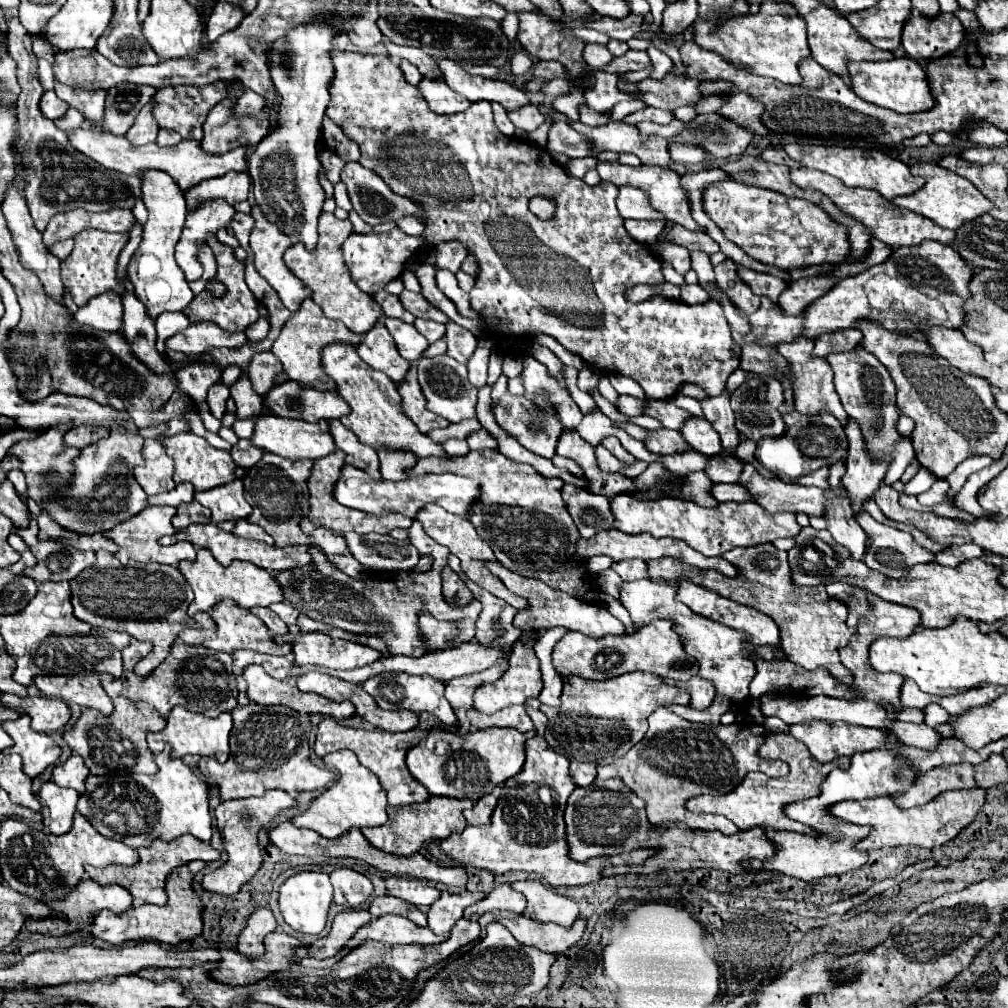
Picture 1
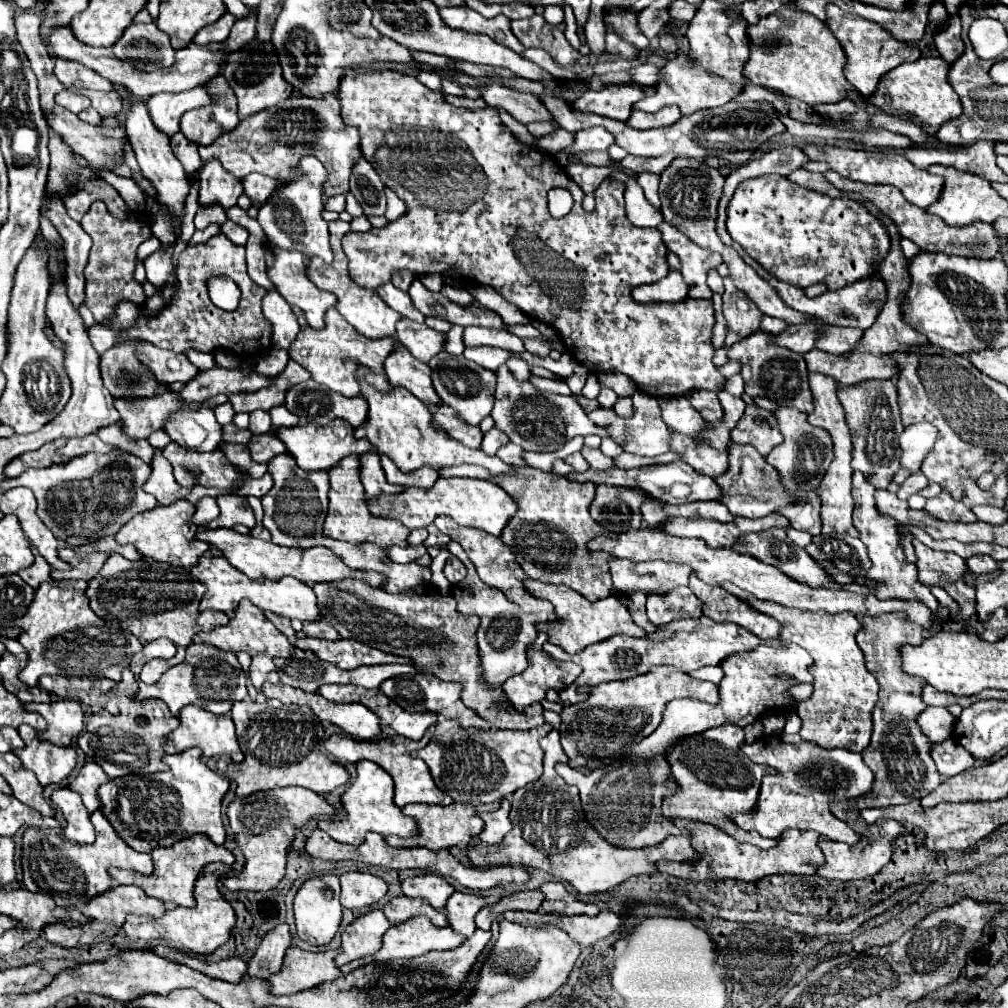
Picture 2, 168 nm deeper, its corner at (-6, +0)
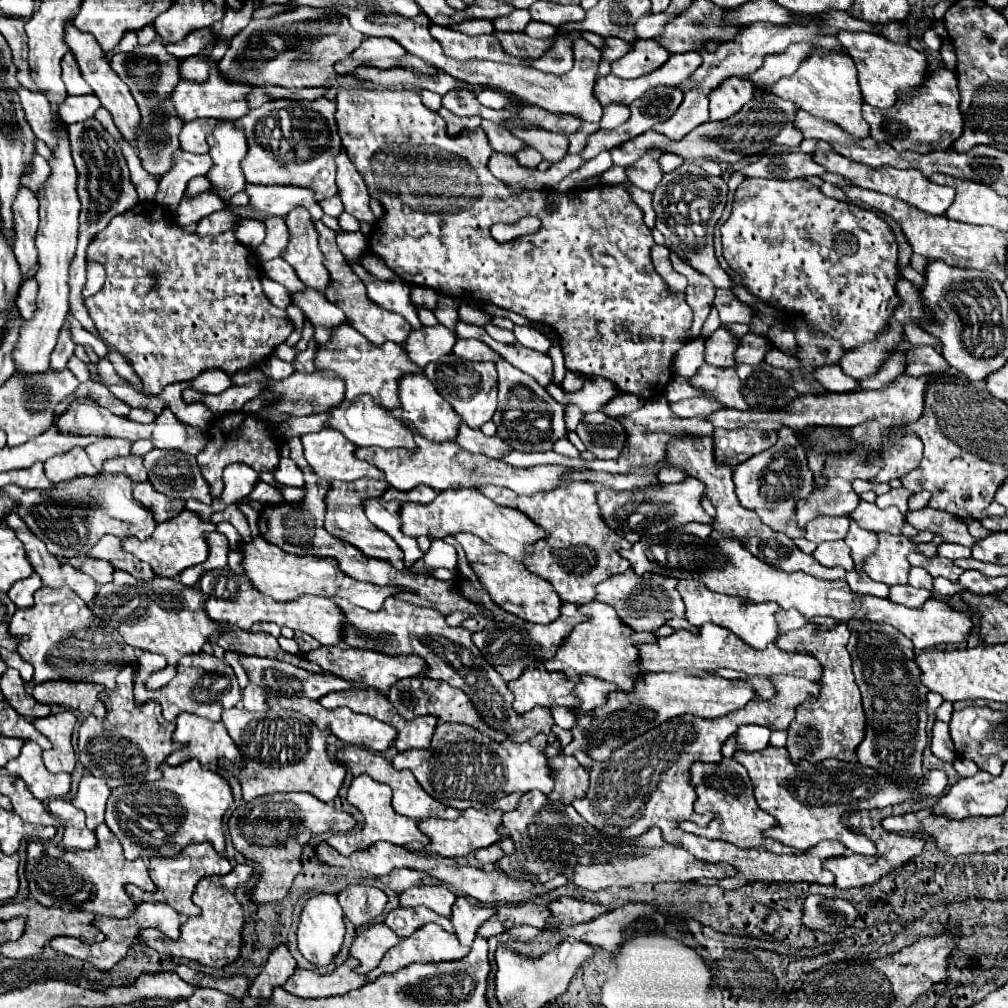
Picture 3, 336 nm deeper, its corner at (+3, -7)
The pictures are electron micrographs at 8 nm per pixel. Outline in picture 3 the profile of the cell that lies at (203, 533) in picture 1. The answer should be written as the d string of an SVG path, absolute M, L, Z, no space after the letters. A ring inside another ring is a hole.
M256 537L252 543L244 543L242 547L242 569L248 575L252 587L276 601L292 601L300 595L318 595L318 597L342 597L350 603L364 607L368 611L378 611L386 597L394 595L394 587L380 587L374 583L354 581L352 577L346 577L334 559L328 557L314 557L314 555L292 555L276 545L270 545L262 537Z

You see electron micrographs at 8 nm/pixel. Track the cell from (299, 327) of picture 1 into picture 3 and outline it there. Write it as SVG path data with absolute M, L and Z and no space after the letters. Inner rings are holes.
M338 325L332 329L330 341L326 345L318 345L316 357L314 357L316 371L332 371L336 373L344 385L346 385L346 399L354 401L360 395L372 395L372 399L380 405L384 405L388 411L398 407L398 377L406 373L422 373L408 357L402 345L398 343L384 343L382 347L370 345L366 337L362 337L356 329L350 325Z

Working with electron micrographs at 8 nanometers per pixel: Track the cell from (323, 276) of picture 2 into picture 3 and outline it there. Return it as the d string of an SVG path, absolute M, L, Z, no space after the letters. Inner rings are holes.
M316 221L316 231L320 235L320 247L326 251L326 269L330 273L330 285L326 287L324 295L330 303L336 303L346 319L348 325L352 325L358 333L362 333L372 345L382 345L386 341L394 341L394 343L402 343L406 339L406 333L410 331L410 325L406 319L402 319L396 313L386 313L384 309L378 309L378 305L374 305L368 297L366 297L366 289L362 285L362 281L356 277L356 273L350 269L348 261L342 257L342 253L338 253L338 247L334 245L334 231L330 227L326 227L322 221Z

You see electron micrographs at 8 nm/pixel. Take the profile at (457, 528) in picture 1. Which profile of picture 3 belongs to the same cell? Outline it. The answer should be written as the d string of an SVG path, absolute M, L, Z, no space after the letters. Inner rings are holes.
M456 533L454 539L464 547L472 571L478 575L480 583L486 585L486 591L498 607L530 623L550 623L560 615L562 601L546 579L530 573L522 563L514 561L512 557L506 557L504 553L490 549L490 545L486 545L480 537L474 537L470 533Z

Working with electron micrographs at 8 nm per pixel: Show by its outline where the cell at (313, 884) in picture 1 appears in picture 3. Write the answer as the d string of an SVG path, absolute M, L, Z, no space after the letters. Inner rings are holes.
M320 893L306 901L306 905L300 913L296 937L298 937L298 951L312 965L326 967L334 959L334 955L342 947L342 937L344 937L344 915L342 915L342 909L340 909L334 893Z

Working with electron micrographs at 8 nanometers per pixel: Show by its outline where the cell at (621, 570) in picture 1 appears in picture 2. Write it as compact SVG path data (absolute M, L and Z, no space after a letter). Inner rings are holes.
M687 586L675 588L667 596L647 596L647 616L655 626L663 626L677 618L699 618L703 614L699 606L701 602Z

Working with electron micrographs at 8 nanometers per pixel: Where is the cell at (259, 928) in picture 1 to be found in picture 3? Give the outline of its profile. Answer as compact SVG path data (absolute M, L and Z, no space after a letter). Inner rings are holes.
M286 945L276 947L274 951L270 951L266 965L262 967L262 971L256 975L256 979L250 983L248 995L250 997L270 997L272 989L278 985L284 985L286 979L292 975L292 971L296 969L296 961L290 955Z

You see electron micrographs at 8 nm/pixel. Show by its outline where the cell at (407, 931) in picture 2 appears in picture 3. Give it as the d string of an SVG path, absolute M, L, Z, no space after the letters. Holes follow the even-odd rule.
M426 923L416 929L410 937L400 939L400 943L386 951L380 965L366 975L368 981L382 973L398 971L410 963L438 963L454 961L466 957L470 947L462 947L452 933L446 933L434 923Z

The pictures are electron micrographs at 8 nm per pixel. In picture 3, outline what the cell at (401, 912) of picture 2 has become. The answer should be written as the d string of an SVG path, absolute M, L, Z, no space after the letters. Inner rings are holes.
M398 907L394 911L390 911L384 919L384 923L398 935L398 937L408 937L414 929L422 927L424 923L436 923L440 925L444 931L454 933L450 919L446 917L438 917L438 913L434 913L432 909L426 907Z

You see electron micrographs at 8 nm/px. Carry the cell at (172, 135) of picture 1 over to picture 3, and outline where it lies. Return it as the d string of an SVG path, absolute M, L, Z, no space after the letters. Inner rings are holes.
M182 149L174 151L172 161L174 161L174 165L160 179L158 193L156 193L156 203L166 207L168 211L174 211L178 207L178 203L182 201L186 183L192 177L206 175L210 169L210 155L194 155L194 153L182 151Z

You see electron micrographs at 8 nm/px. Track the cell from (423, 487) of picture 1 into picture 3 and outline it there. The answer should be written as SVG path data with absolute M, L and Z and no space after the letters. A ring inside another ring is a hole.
M466 487L446 489L446 491L438 493L438 497L428 505L402 503L398 515L400 515L400 523L402 523L400 529L408 537L432 535L436 539L444 539L446 535L468 531L472 535L478 535L482 541L492 545L496 551L502 551L508 557L514 557L516 561L520 561L524 557L524 553L532 549L534 541L546 537L546 533L518 509L500 507L492 499L482 495L478 489L466 489Z

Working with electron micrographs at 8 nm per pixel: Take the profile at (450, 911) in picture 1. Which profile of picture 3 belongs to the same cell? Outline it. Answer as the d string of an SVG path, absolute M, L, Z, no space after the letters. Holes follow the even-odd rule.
M458 897L456 903L452 905L452 917L450 917L452 925L456 929L458 941L462 941L462 945L470 947L476 937L478 925L482 925L492 915L494 915L494 907L478 907L478 905L472 905L468 899Z

